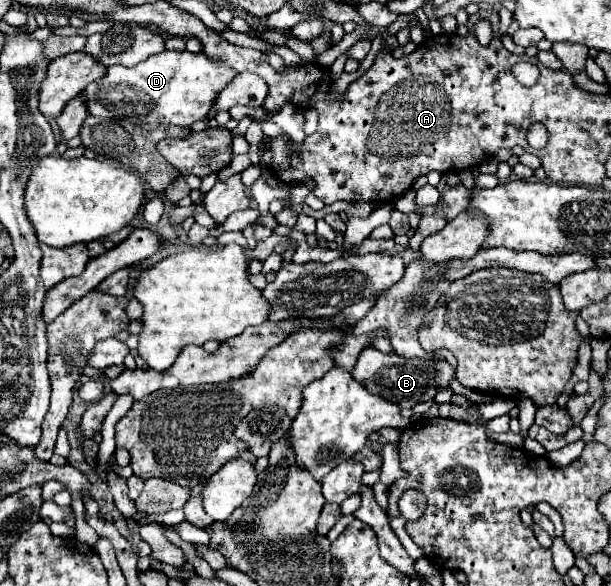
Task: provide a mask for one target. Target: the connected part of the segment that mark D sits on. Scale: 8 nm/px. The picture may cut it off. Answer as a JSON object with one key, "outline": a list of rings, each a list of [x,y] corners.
{"outline":[[[163,51],[159,55],[149,57],[147,61],[137,63],[135,67],[123,67],[113,65],[107,69],[107,75],[89,83],[85,91],[81,93],[87,101],[89,113],[105,119],[117,119],[117,121],[129,121],[135,125],[181,125],[191,127],[197,121],[209,119],[209,113],[219,97],[219,93],[233,81],[237,71],[229,65],[223,65],[221,61],[209,59],[205,53],[189,53],[189,51]]]}

